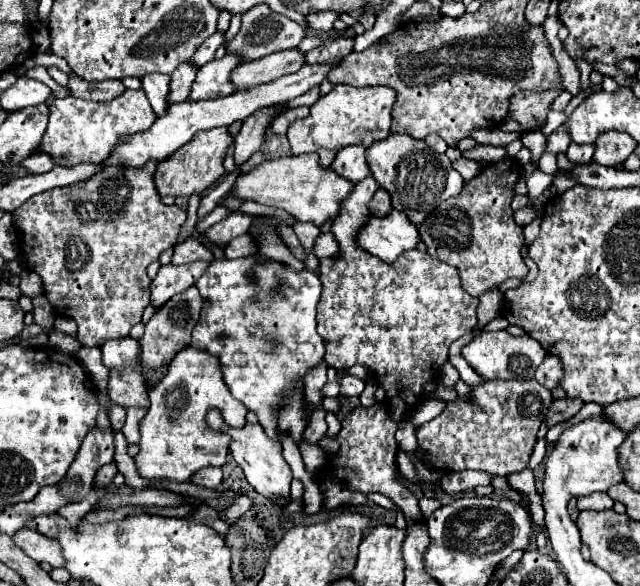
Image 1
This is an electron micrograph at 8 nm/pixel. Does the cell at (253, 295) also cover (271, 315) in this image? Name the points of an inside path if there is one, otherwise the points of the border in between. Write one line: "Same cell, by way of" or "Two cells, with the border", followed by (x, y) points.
Same cell, by way of (269, 300)

